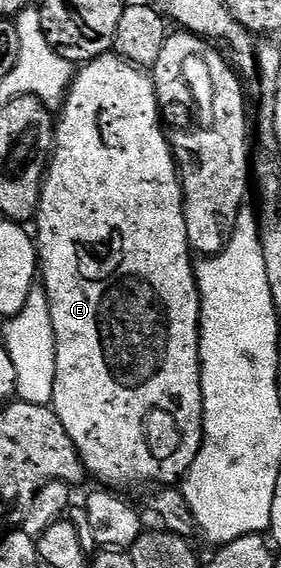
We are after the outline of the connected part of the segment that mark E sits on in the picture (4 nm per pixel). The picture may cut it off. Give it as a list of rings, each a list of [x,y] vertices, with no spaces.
[[[99,55],[73,74],[60,109],[54,123],[54,146],[44,173],[44,186],[40,189],[40,204],[34,220],[38,275],[50,305],[50,321],[54,321],[56,338],[54,397],[50,406],[58,421],[62,421],[66,433],[70,433],[70,441],[74,441],[85,472],[100,482],[97,484],[120,489],[123,483],[141,479],[151,485],[172,485],[187,476],[204,440],[204,398],[200,384],[200,290],[196,288],[194,252],[188,246],[184,191],[180,187],[176,157],[162,126],[160,107],[156,104],[156,86],[141,68],[124,62],[119,55]]]

